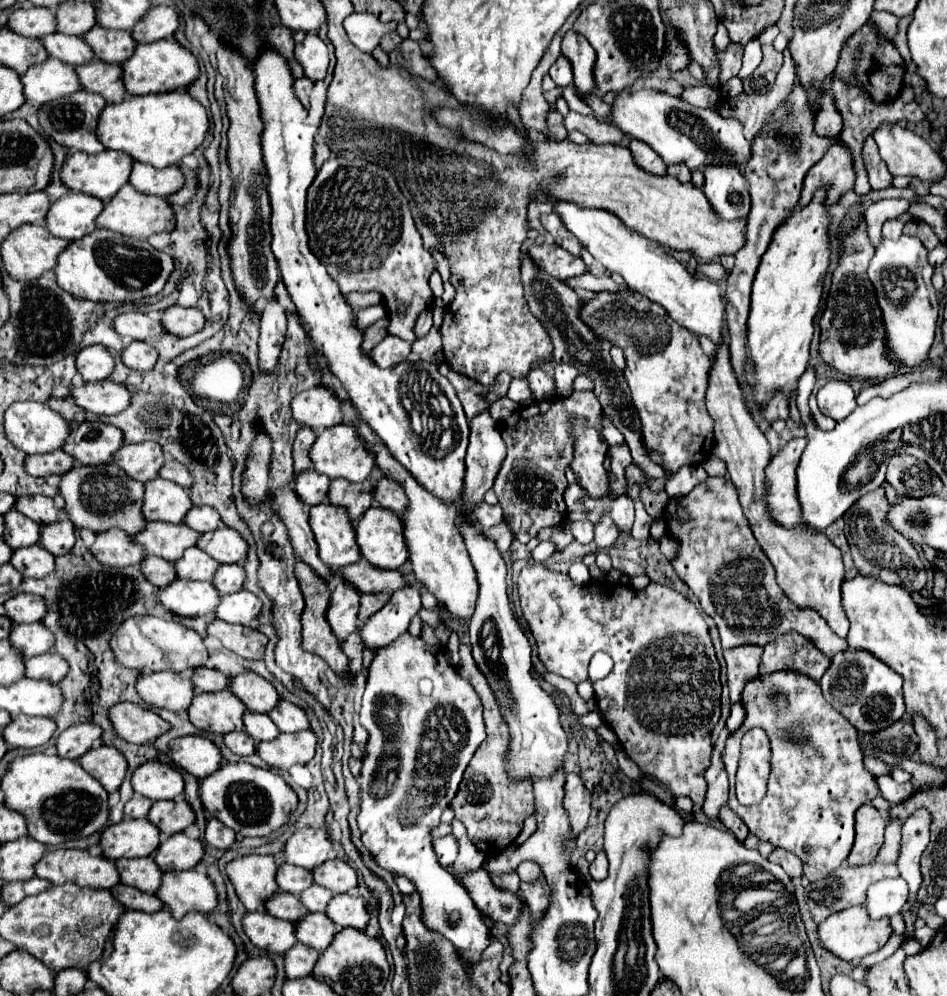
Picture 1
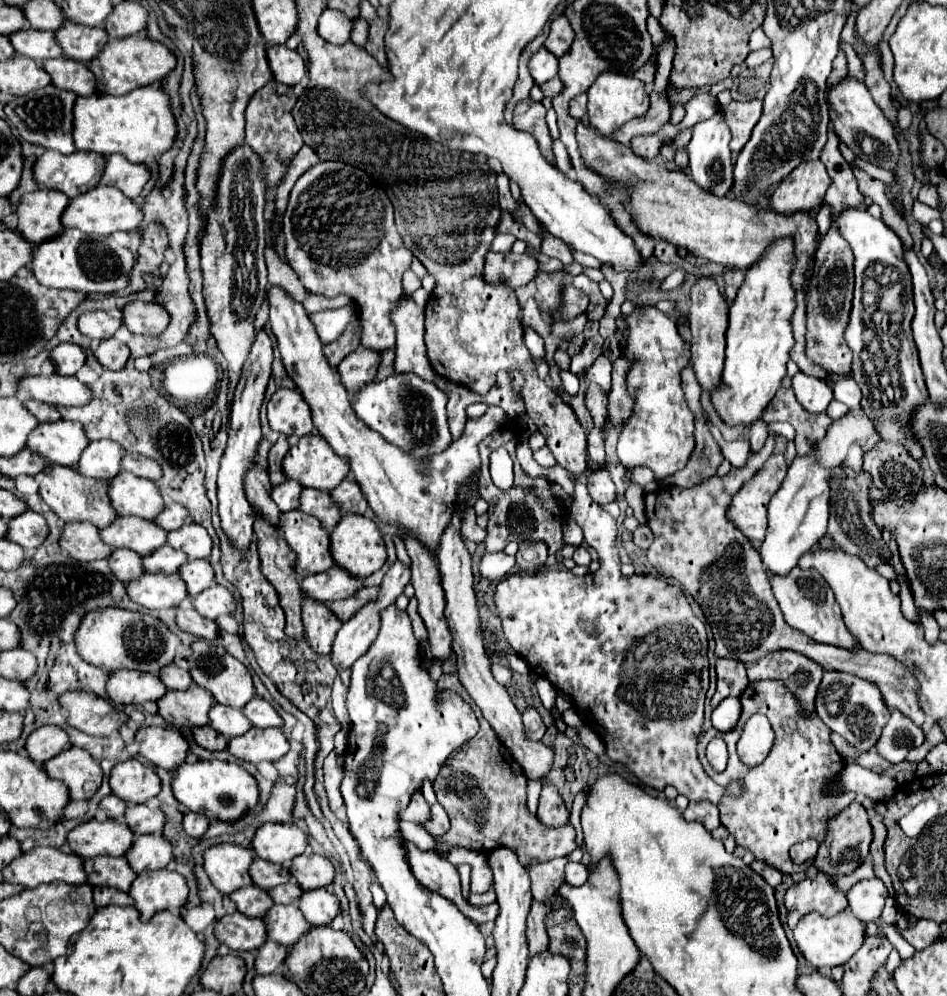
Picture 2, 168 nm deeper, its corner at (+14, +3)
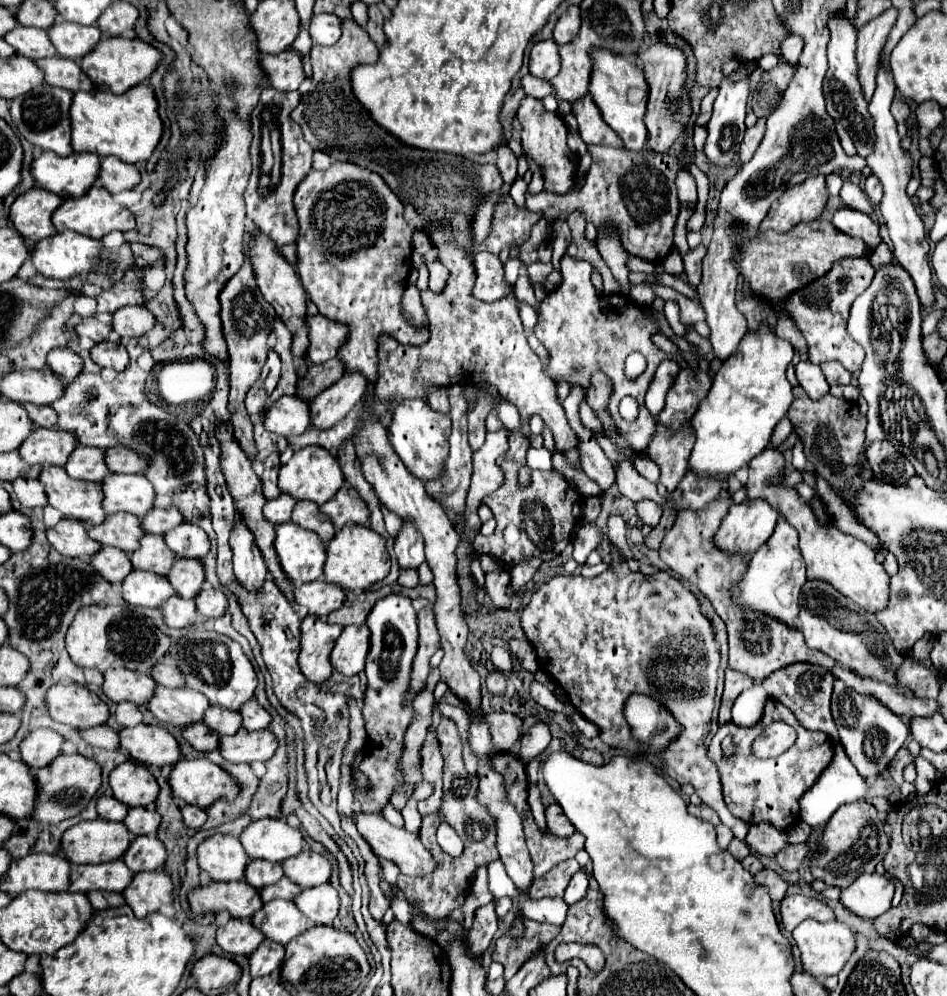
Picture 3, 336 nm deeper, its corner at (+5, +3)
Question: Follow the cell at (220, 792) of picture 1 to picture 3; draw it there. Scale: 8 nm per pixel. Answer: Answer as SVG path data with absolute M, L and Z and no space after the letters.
M179 759L173 767L171 773L167 777L167 783L171 787L171 795L173 799L183 799L185 803L197 805L201 809L207 809L211 803L215 803L217 799L227 799L233 801L237 797L237 783L231 779L229 773L225 773L219 765L211 763L209 759Z

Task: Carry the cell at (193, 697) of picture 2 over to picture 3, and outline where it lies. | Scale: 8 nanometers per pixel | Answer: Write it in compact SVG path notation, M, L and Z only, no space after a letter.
M157 685L147 709L161 721L173 723L177 727L191 725L203 719L203 711L209 707L207 697L199 695L199 691L191 691L187 687L167 689Z

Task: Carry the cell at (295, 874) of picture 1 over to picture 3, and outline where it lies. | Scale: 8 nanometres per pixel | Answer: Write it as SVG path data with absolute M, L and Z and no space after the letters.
M251 861L245 869L245 881L253 885L255 889L267 887L283 877L283 867L281 863L271 863L271 861Z

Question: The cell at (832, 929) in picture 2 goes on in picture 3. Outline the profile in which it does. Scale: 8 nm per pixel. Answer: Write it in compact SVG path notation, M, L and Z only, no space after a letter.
M805 919L801 925L797 925L793 929L793 941L799 947L803 971L813 975L815 979L837 975L843 969L843 965L847 963L847 959L851 957L851 951L855 951L855 935L841 921L819 923L815 919Z

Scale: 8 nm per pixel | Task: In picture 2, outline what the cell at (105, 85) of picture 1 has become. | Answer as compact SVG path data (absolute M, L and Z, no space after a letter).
M68 57L48 59L44 61L44 69L50 73L52 83L60 89L74 91L76 95L92 95L96 91L96 77L82 61L72 61Z

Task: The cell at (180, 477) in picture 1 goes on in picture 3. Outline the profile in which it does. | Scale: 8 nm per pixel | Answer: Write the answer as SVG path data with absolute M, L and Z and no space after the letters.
M109 447L105 449L105 465L113 473L145 473L147 459L143 459L135 451L131 451L131 457L129 457L129 449Z

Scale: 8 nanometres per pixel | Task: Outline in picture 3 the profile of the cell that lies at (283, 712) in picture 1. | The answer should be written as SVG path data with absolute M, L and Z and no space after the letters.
M249 699L247 703L243 703L243 707L239 709L239 713L243 717L243 727L247 731L267 729L269 723L271 723L271 715L255 699Z

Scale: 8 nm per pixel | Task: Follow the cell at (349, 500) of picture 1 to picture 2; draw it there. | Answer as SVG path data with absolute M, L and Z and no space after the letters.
M306 487L302 491L300 509L304 513L308 513L308 515L318 517L322 521L322 525L326 527L328 533L332 533L334 527L338 525L338 521L342 519L342 511L340 511L338 503L332 501L330 493L318 491L318 489L312 489L312 487Z

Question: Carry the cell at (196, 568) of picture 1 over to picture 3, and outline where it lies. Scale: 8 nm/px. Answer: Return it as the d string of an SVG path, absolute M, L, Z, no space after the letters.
M143 535L141 547L129 555L133 569L151 571L157 575L167 575L171 569L171 563L175 561L175 555L171 555L171 549L165 547L163 537L159 535Z

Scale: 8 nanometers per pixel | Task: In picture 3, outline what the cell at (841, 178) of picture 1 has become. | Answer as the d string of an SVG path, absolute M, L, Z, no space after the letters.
M811 177L791 189L779 201L771 205L771 211L763 219L759 233L773 229L777 233L791 231L797 223L809 223L819 219L829 193L825 187L825 177Z

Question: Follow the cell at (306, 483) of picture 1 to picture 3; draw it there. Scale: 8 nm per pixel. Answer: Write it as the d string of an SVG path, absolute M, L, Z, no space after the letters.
M281 495L279 499L265 503L263 517L273 525L281 525L281 523L287 523L291 519L293 507L295 507L295 499L287 499L287 495Z

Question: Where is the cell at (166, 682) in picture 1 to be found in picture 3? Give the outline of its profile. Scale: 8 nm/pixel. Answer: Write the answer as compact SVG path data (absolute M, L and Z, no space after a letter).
M123 667L108 669L103 673L103 677L105 677L103 693L113 703L133 701L137 705L145 705L149 703L153 689L157 685L149 673L143 675Z

